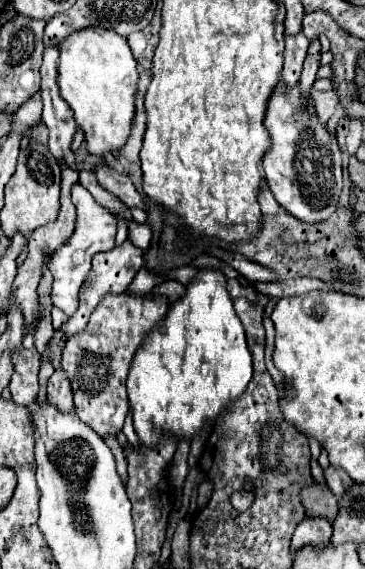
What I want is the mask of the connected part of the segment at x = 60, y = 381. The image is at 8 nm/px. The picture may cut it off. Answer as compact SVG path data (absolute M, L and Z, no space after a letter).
M55 369L55 373L51 375L49 385L47 385L47 399L55 403L61 411L73 409L73 391L71 391L67 373L63 369Z

